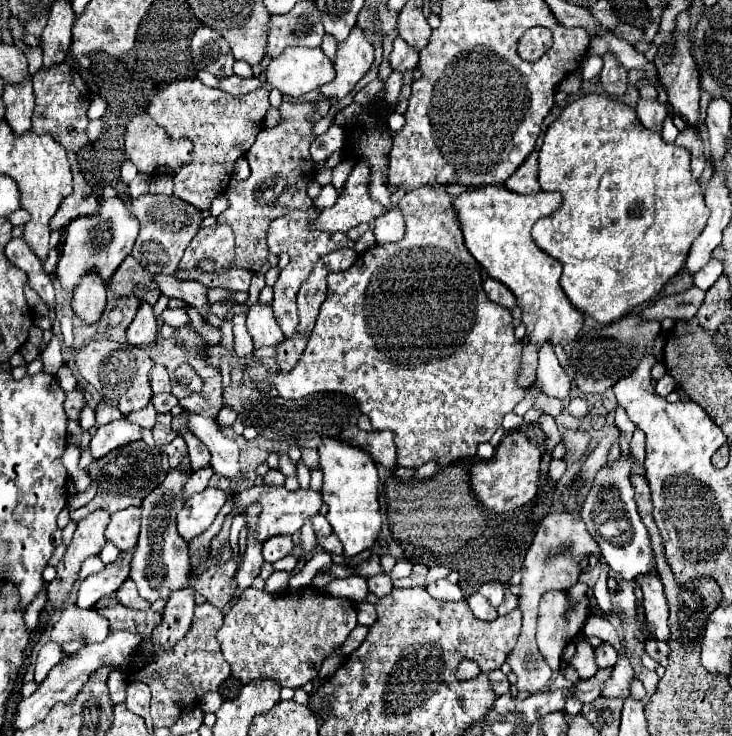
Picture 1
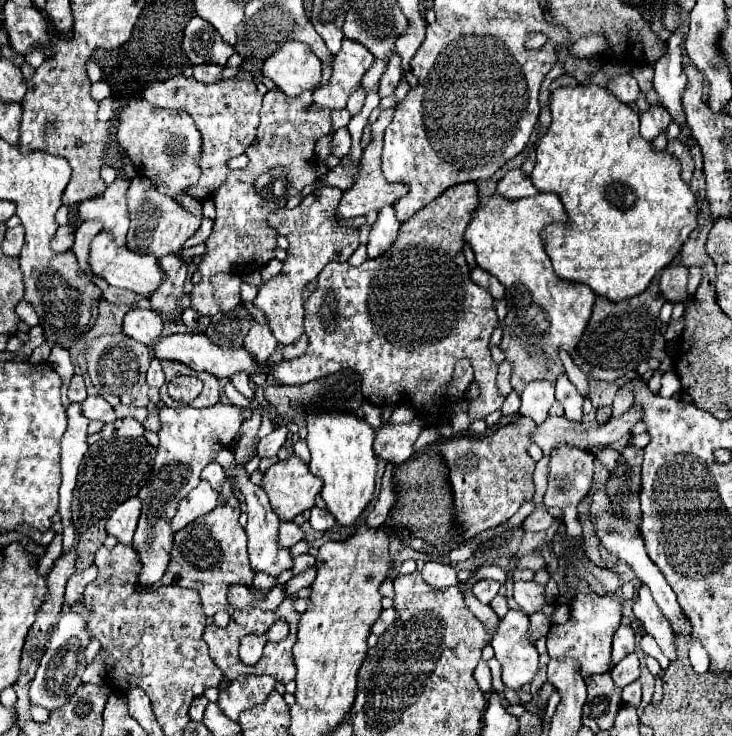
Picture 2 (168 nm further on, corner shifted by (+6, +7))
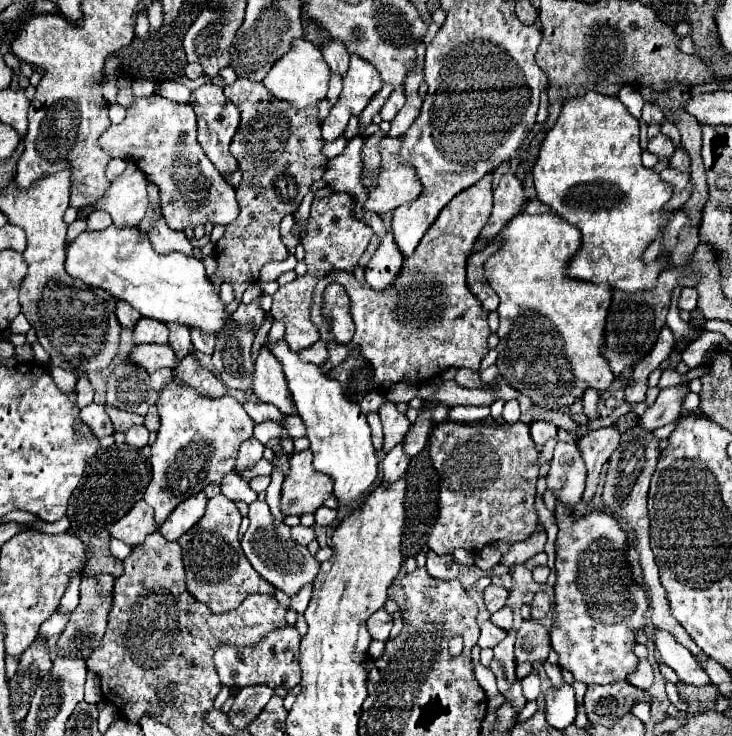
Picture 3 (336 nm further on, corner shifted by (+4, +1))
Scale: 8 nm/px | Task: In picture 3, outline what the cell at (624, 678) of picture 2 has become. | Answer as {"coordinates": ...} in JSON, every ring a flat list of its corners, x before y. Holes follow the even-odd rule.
{"coordinates":[[640,660,640,664,638,664,638,668,636,668,636,672,632,672,626,680,632,684,632,686,636,686,636,688,642,688,642,690,648,690,650,686,652,686,652,664,648,662,648,660]]}

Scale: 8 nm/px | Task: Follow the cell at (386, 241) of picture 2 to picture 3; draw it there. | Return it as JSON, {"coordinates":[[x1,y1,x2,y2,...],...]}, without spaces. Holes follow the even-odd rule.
{"coordinates":[[388,232,388,236,380,242,376,254,372,256,368,268,366,268,366,282,372,290,382,292,386,288,390,288,396,280,396,276,400,274,402,268,402,254,396,248,396,242,392,238,392,232]]}

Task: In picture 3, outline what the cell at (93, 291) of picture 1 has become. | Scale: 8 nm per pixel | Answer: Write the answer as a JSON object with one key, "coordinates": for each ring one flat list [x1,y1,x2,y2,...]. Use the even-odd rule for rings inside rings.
{"coordinates":[[94,210,90,216,88,216,88,230,104,230,112,224,112,218,108,216,108,212,100,212,100,210]]}

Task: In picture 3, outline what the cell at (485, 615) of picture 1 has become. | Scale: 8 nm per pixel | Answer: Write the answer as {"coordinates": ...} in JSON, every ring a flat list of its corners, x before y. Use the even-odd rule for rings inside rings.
{"coordinates":[[490,620,484,622,480,628,482,628,480,638,478,638,478,646,480,646,480,648,494,648,494,646,496,646,500,640,504,640,504,636,506,636,506,632,500,630,498,626,494,626]]}

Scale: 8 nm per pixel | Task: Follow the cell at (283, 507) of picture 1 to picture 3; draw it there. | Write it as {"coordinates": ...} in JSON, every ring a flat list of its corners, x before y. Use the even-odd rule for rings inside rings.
{"coordinates":[[312,450,290,456,290,474,282,486,282,512,304,514,316,512,332,496,332,478,312,468]]}

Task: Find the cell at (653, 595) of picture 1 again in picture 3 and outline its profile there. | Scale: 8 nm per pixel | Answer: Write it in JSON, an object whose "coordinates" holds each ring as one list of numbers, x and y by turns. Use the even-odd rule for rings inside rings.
{"coordinates":[[656,630,654,632,654,644,660,652,662,662,668,664,684,684,692,684,692,686,710,684,708,674,704,672,704,668,700,668,698,660,682,644,678,644,668,632]]}

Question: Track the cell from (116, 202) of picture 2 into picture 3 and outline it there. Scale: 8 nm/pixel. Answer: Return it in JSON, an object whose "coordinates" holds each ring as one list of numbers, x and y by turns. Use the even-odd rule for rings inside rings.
{"coordinates":[[130,160,124,174,96,202,96,208,106,210,116,226,138,226,148,208,144,172]]}

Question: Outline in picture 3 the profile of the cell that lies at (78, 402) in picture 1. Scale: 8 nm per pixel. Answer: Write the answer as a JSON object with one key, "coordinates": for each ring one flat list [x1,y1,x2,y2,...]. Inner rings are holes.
{"coordinates":[[82,376,76,384,76,402,80,408,88,406,92,402,92,396,94,396,94,390,92,390,92,384,86,376]]}

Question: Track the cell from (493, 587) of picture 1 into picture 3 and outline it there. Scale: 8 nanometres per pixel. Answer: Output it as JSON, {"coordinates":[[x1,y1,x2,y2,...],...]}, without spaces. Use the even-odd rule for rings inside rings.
{"coordinates":[[490,584,484,590,484,602,486,602,486,608,490,612,498,612,502,606,506,606,506,598,508,598,508,590,506,588]]}

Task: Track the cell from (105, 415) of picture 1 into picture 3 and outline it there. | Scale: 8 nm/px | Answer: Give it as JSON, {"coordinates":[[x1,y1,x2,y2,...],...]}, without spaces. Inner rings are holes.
{"coordinates":[[88,404,86,408,82,408,80,418,82,418,84,424,90,426,90,430,94,432,94,436,98,436,98,438,110,436,114,432,110,418,108,418,104,406,100,406,100,404]]}

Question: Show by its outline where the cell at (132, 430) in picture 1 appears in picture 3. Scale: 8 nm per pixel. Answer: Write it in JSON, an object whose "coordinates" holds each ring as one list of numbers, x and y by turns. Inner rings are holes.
{"coordinates":[[132,426,128,432,126,432,126,444,134,446,134,448,142,448,148,444,148,430,144,426]]}

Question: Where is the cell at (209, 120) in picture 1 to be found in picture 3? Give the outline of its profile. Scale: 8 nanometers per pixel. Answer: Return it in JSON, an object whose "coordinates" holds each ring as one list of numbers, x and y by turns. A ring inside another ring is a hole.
{"coordinates":[[204,84,204,86,196,88,192,92,190,106,194,108,196,118,198,118,198,142,200,142,202,150,204,150,204,154,220,170,220,174,234,172,238,168,238,164,236,164,236,158,228,152,228,146,230,146,232,136,234,136,234,132,238,128,238,122,240,122,238,108,224,96,222,88,214,86,214,84]]}

